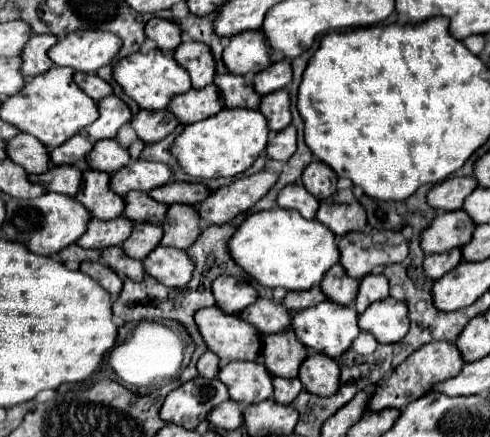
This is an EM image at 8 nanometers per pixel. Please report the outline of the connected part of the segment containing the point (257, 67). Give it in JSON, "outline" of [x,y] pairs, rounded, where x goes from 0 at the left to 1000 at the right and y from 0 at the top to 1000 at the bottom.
{"outline":[[[510,69],[473,82],[469,101],[457,110],[453,137],[478,169],[522,169],[555,146],[555,119],[543,110],[535,69]]]}

